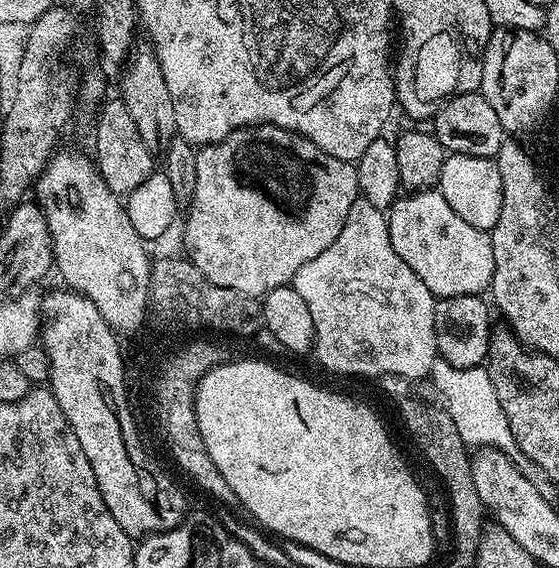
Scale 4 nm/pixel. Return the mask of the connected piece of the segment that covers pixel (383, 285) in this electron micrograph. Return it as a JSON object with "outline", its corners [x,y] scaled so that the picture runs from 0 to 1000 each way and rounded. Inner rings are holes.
{"outline":[[[642,349],[633,354],[633,361],[626,361],[619,396],[612,396],[612,410],[605,410],[605,417],[597,417],[597,431],[576,438],[576,445],[569,445],[569,452],[562,452],[562,460],[547,460],[547,467],[540,467],[540,474],[533,474],[533,481],[526,481],[519,502],[530,511],[533,523],[540,523],[540,530],[547,530],[547,539],[555,542],[555,558],[562,565],[562,586],[565,588],[562,627],[565,625],[567,636],[583,651],[596,653],[601,660],[667,660],[667,664],[710,660],[739,671],[758,671],[771,662],[773,644],[784,630],[780,567],[776,565],[782,521],[773,519],[769,509],[762,509],[762,502],[755,502],[755,495],[748,495],[748,481],[741,481],[741,474],[733,474],[733,467],[726,467],[726,460],[719,460],[719,452],[712,452],[712,445],[705,445],[705,431],[698,431],[692,377],[685,370],[671,366],[669,361],[662,361],[662,354]]]}

